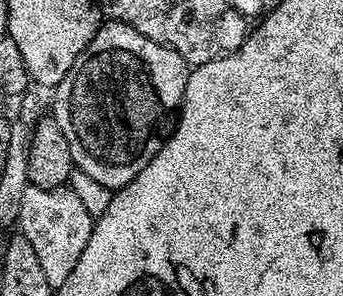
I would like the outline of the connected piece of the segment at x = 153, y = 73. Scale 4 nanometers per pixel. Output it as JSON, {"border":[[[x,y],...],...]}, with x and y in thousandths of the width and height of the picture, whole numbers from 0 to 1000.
{"border":[[[324,68],[289,81],[268,145],[155,304],[152,405],[198,476],[216,568],[327,645],[385,618],[504,439],[554,236],[510,166],[408,118],[397,91]]]}

